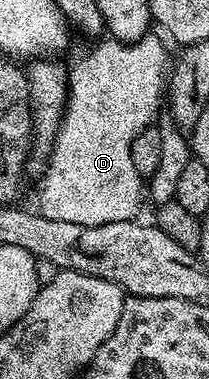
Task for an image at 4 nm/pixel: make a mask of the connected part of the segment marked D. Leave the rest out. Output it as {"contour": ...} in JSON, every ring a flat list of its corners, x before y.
{"contour":[[146,33,141,36,135,43,125,44,119,40,105,38,99,43,89,55,83,57,74,68,68,73,68,95,65,111,63,113,63,121,61,127,55,137,47,163,49,168,47,176,41,186,39,194,39,205,37,210,41,215,52,218,59,222,75,222,76,225,106,225,107,222,129,221,134,219,139,213,139,204,141,202,141,194,143,198,143,177,138,174,135,165,131,159,131,142,135,140,136,135,141,134,142,130,150,127,158,110,159,104,163,102,163,93,169,70,169,57,164,44,155,36,154,33]]}

